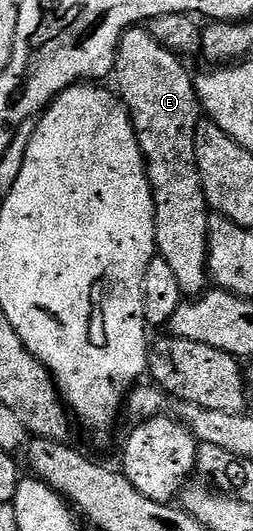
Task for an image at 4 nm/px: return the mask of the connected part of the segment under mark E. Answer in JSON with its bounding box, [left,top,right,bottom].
[114,28,210,296]

